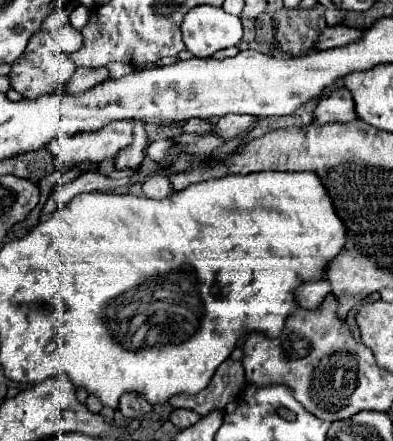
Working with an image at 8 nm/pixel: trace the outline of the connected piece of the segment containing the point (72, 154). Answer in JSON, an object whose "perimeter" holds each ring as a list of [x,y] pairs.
{"perimeter":[[[116,121],[116,123],[108,123],[108,127],[102,127],[100,131],[82,131],[82,135],[52,139],[52,143],[46,147],[46,151],[56,161],[64,161],[64,163],[70,163],[70,165],[78,165],[78,163],[84,163],[84,161],[100,163],[104,159],[112,159],[130,141],[132,141],[132,125],[128,121]]]}

